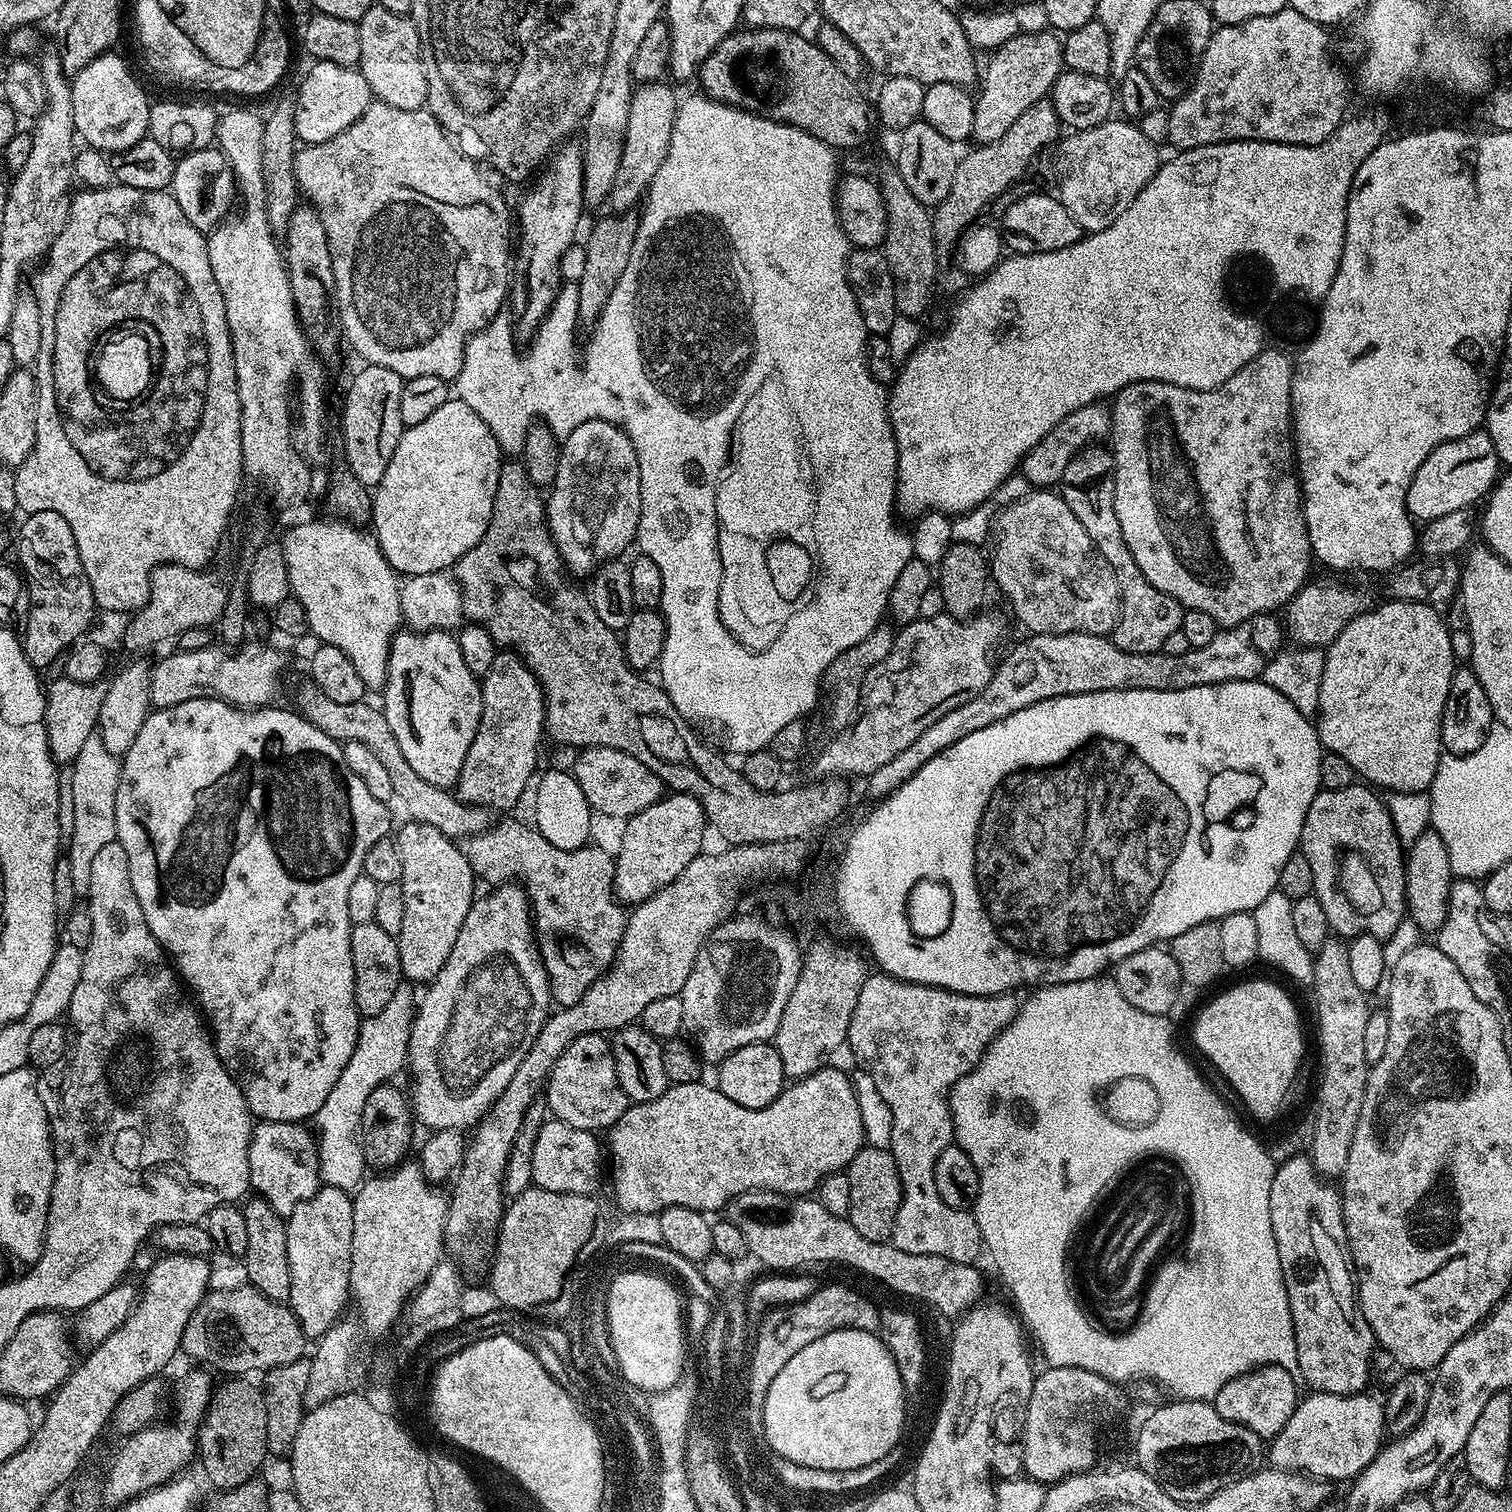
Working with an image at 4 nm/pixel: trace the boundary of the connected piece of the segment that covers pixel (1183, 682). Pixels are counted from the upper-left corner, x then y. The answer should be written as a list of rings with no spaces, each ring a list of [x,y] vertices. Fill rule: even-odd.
[[[1275,615],[1255,616],[1246,622],[1242,622],[1233,628],[1226,628],[1217,631],[1216,637],[1206,646],[1201,648],[1191,648],[1186,650],[1186,654],[1166,654],[1165,652],[1151,652],[1150,654],[1130,654],[1122,650],[1108,636],[1095,636],[1086,633],[1066,633],[1066,634],[1040,634],[1029,635],[1029,640],[1024,640],[1004,661],[995,665],[992,677],[987,686],[981,690],[970,702],[962,702],[955,710],[950,710],[950,714],[944,714],[934,722],[934,726],[923,734],[918,734],[906,750],[901,750],[886,766],[878,766],[872,776],[867,777],[868,792],[872,798],[883,798],[892,792],[897,792],[901,786],[930,758],[942,754],[942,750],[952,748],[954,742],[962,742],[974,730],[986,730],[986,726],[994,726],[994,722],[1004,720],[1010,714],[1018,710],[1026,710],[1026,706],[1034,706],[1043,700],[1053,700],[1059,696],[1077,696],[1078,694],[1090,694],[1091,692],[1113,692],[1114,690],[1182,690],[1190,686],[1210,686],[1211,684],[1225,684],[1231,680],[1255,680],[1263,677],[1264,668],[1269,660],[1281,651],[1280,632],[1282,636],[1282,624],[1276,621]]]

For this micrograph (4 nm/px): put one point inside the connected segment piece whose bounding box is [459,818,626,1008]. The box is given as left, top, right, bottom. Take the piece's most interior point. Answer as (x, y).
(578, 923)

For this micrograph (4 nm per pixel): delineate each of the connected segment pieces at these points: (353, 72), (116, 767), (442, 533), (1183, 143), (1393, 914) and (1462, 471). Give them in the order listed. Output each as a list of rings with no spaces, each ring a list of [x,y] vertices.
[[[325,60],[315,61],[311,66],[313,68],[305,74],[300,89],[294,95],[292,106],[296,139],[304,146],[321,144],[342,134],[342,130],[346,130],[346,126],[352,126],[374,100],[359,67],[347,68]]]
[[[93,734],[86,739],[70,768],[68,786],[73,791],[74,801],[74,835],[66,846],[66,859],[70,862],[70,874],[73,875],[74,892],[78,898],[87,897],[90,886],[91,863],[103,846],[115,843],[117,834],[117,816],[114,809],[117,805],[118,778],[120,777],[120,760],[102,746],[99,735]]]
[[[450,398],[445,404],[438,406],[438,410],[434,410],[434,414],[430,414],[430,418],[426,418],[426,422],[418,422],[413,428],[405,428],[404,433],[400,436],[398,446],[394,450],[394,458],[390,458],[390,466],[386,466],[386,474],[382,474],[382,482],[374,489],[370,517],[371,531],[374,533],[376,541],[380,543],[382,554],[392,571],[404,578],[414,574],[442,572],[455,566],[462,558],[462,554],[466,554],[471,548],[478,546],[482,534],[486,534],[486,526],[490,526],[490,518],[494,510],[494,494],[498,490],[500,481],[501,463],[502,453],[490,426],[486,426],[486,422],[482,422],[482,418],[478,418],[478,414],[474,414],[474,410],[470,410],[470,406],[466,406],[466,402],[462,402],[459,398]]]
[[[1283,8],[1278,14],[1270,14],[1262,18],[1250,18],[1246,22],[1237,24],[1222,24],[1213,31],[1210,42],[1206,46],[1206,54],[1202,54],[1202,62],[1196,70],[1196,77],[1192,80],[1188,91],[1182,93],[1177,100],[1171,101],[1168,113],[1170,114],[1170,138],[1168,144],[1176,150],[1210,146],[1211,144],[1225,144],[1231,140],[1265,140],[1279,144],[1297,144],[1310,146],[1329,140],[1336,134],[1336,129],[1344,123],[1348,108],[1348,76],[1342,65],[1336,61],[1332,53],[1332,40],[1328,37],[1329,29],[1318,22],[1310,22],[1298,10]]]
[[[1364,782],[1351,784],[1342,790],[1322,790],[1314,802],[1310,802],[1310,810],[1302,826],[1299,851],[1306,862],[1310,862],[1310,870],[1314,870],[1312,891],[1316,900],[1322,902],[1322,910],[1326,910],[1329,929],[1341,938],[1370,934],[1387,941],[1406,916],[1406,848],[1394,830],[1387,803],[1383,799],[1379,800],[1375,794]]]
[[[1477,430],[1469,436],[1447,440],[1429,454],[1422,466],[1418,466],[1418,474],[1414,474],[1406,494],[1408,515],[1413,521],[1427,522],[1454,510],[1471,509],[1475,500],[1483,501],[1492,491],[1501,472],[1500,459],[1487,431]]]

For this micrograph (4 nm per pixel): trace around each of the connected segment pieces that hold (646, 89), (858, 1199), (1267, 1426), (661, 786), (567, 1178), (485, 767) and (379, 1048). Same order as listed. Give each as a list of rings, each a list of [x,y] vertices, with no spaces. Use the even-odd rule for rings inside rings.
[[[664,82],[642,84],[633,91],[630,119],[626,125],[626,146],[622,146],[622,162],[618,162],[618,174],[614,178],[610,197],[610,203],[616,207],[613,209],[632,210],[641,203],[670,150],[670,134],[674,130],[678,95],[666,85]]]
[[[861,1148],[848,1163],[850,1178],[850,1210],[846,1219],[870,1242],[888,1242],[896,1225],[898,1206],[902,1198],[902,1186],[898,1178],[898,1166],[894,1166],[892,1153],[886,1148]]]
[[[1267,1364],[1226,1382],[1226,1386],[1218,1390],[1214,1403],[1218,1414],[1222,1414],[1226,1422],[1238,1422],[1238,1426],[1254,1430],[1254,1434],[1261,1438],[1271,1438],[1284,1429],[1286,1422],[1290,1422],[1290,1414],[1294,1414],[1298,1403],[1296,1384],[1297,1377],[1289,1369],[1280,1364]]]
[[[586,748],[577,756],[580,757],[577,758],[576,765],[571,765],[570,771],[582,788],[593,813],[601,812],[612,820],[624,822],[629,816],[646,810],[646,806],[654,806],[666,795],[665,784],[658,778],[658,774],[622,750]]]
[[[549,1118],[545,1120],[540,1128],[540,1133],[536,1135],[536,1140],[532,1143],[532,1184],[542,1190],[554,1190],[555,1192],[565,1192],[566,1194],[582,1194],[591,1196],[600,1184],[600,1152],[602,1156],[602,1144],[598,1141],[597,1133],[578,1130],[566,1122]]]
[[[515,650],[497,651],[494,658],[494,666],[490,666],[490,670],[484,677],[480,685],[480,693],[482,694],[482,718],[478,722],[478,730],[474,734],[474,742],[470,742],[470,750],[466,750],[466,762],[462,762],[462,774],[456,779],[454,785],[454,795],[461,805],[477,804],[480,808],[497,808],[500,814],[504,814],[507,808],[512,808],[524,796],[524,791],[533,783],[534,774],[532,771],[536,768],[536,755],[540,752],[540,739],[545,739],[546,729],[544,727],[544,692],[540,689],[540,683],[536,681],[536,675],[529,670],[528,664],[521,657],[520,653]]]
[[[400,983],[398,990],[394,990],[389,1004],[380,1013],[361,1019],[354,1054],[350,1054],[346,1070],[342,1070],[338,1082],[334,1082],[334,1090],[330,1090],[326,1102],[322,1102],[315,1114],[314,1135],[320,1163],[320,1178],[325,1185],[352,1190],[365,1179],[366,1165],[362,1146],[358,1143],[362,1109],[378,1086],[389,1083],[393,1079],[392,1075],[399,1068],[401,1071],[405,1067],[414,1015],[412,991],[414,988],[411,983]]]

